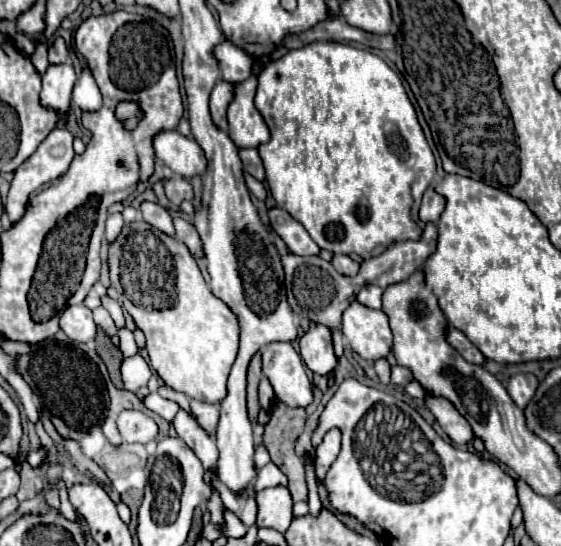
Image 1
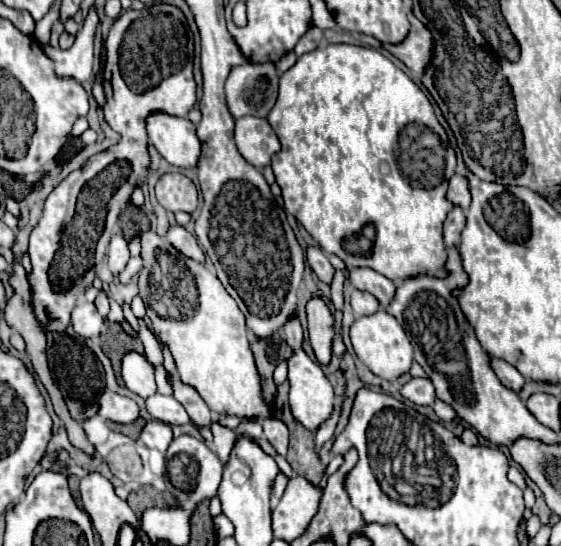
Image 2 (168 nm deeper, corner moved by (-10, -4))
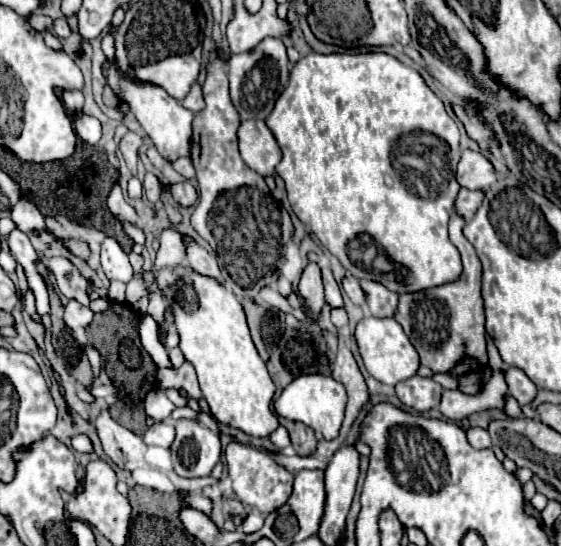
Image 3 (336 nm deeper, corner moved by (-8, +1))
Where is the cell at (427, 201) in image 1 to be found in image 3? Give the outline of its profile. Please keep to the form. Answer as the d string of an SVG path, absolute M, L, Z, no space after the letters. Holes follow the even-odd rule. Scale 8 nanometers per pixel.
M464 149L456 179L466 189L488 189L498 181L498 173L486 155L482 155L480 151Z

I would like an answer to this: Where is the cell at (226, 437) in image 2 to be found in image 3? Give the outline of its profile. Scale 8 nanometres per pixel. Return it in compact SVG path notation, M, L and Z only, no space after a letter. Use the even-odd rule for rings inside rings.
M230 443L226 447L224 457L226 457L226 465L228 465L228 477L234 481L236 499L242 501L244 505L248 505L250 509L256 509L256 511L268 515L268 513L274 513L276 509L280 509L280 505L284 505L288 501L288 497L292 495L294 473L290 473L280 463L276 463L272 455L268 455L260 449L248 447L248 445Z

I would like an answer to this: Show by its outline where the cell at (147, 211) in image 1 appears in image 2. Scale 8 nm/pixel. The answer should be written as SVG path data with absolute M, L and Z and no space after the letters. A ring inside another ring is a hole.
M170 226L168 232L166 232L166 240L168 240L178 252L182 252L184 256L194 258L194 260L198 260L198 262L204 262L204 252L202 252L202 248L198 246L196 238L194 238L186 228L182 228L182 226Z

